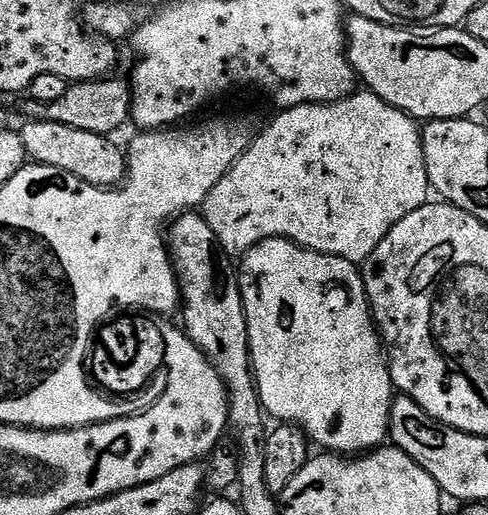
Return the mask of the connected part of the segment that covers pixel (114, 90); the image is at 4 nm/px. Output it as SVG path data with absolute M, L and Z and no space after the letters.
M99 79L96 81L76 81L67 84L64 95L52 103L45 105L39 101L27 100L26 117L35 121L51 121L64 123L64 127L76 127L76 131L92 131L103 135L114 135L117 129L122 129L131 120L130 98L132 89L129 84L114 79Z

